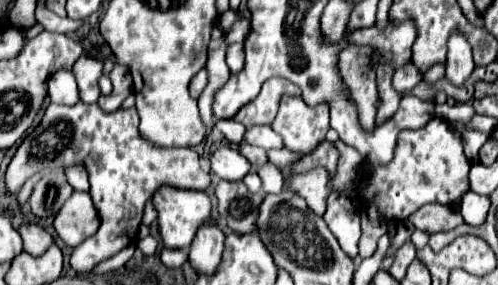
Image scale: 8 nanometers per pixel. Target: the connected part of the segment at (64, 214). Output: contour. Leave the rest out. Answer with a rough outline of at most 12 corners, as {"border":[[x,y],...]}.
{"border":[[74,191],[54,217],[68,247],[100,227],[88,193]]}

